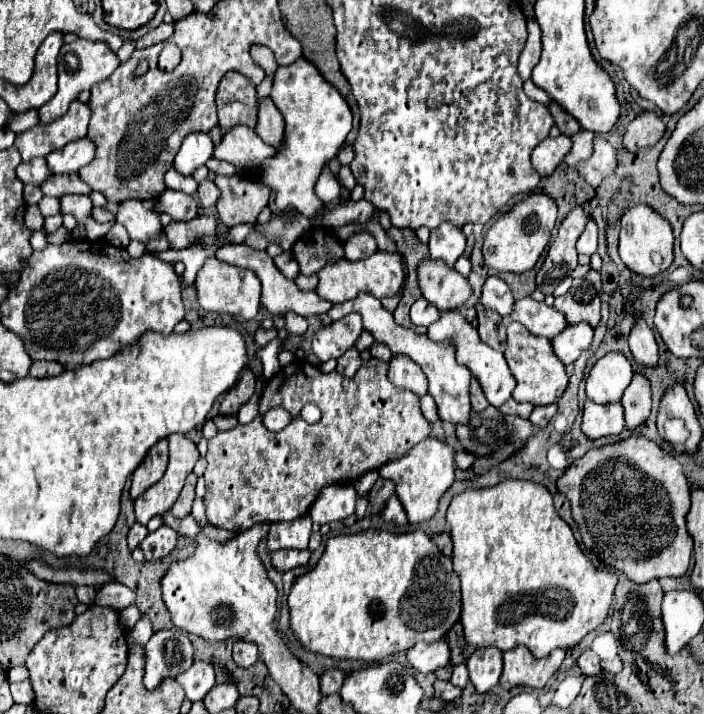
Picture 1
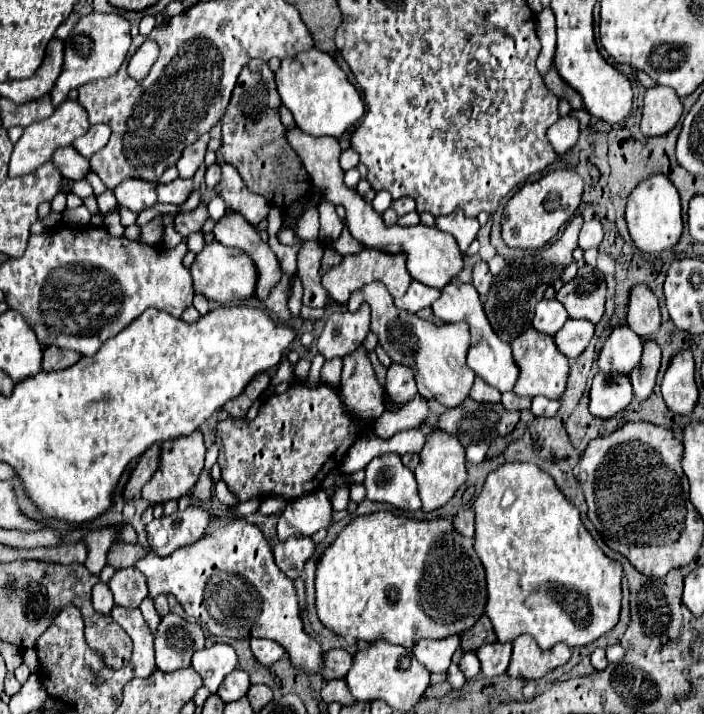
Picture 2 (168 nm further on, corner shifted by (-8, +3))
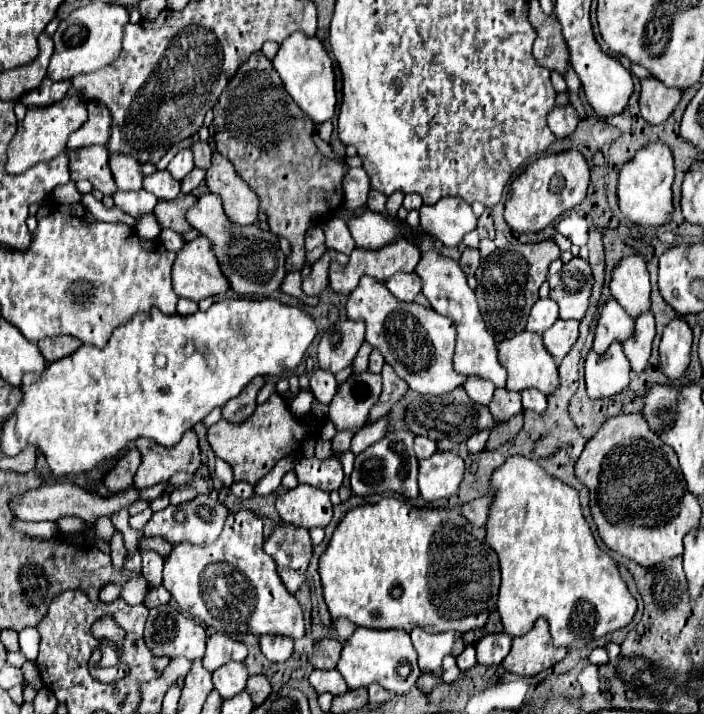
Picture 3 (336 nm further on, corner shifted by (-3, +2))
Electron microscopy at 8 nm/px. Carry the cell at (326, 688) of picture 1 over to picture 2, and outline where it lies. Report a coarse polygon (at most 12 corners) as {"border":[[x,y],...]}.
{"border":[[329,649],[323,655],[325,679],[343,679],[351,667],[351,653]]}

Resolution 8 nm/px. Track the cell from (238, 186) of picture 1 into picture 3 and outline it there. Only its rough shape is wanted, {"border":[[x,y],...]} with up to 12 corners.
{"border":[[214,152],[206,184],[234,224],[258,222],[258,196]]}

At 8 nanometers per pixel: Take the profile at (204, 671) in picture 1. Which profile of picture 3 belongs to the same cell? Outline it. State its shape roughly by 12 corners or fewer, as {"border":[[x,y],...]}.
{"border":[[226,634],[206,642],[202,666],[208,672],[242,662],[246,646]]}

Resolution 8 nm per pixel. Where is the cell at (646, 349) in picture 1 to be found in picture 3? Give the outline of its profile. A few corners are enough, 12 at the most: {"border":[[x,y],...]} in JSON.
{"border":[[640,256],[612,272],[610,290],[628,316],[650,310],[650,278]]}

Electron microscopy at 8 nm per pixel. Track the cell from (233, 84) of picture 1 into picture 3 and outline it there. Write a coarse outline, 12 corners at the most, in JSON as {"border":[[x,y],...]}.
{"border":[[262,54],[214,106],[218,152],[306,262],[342,204],[340,162]]}

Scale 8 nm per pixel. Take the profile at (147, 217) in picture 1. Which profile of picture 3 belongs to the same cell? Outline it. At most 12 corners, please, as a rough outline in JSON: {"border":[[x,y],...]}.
{"border":[[112,156],[114,184],[122,192],[142,190],[144,174],[130,156]]}

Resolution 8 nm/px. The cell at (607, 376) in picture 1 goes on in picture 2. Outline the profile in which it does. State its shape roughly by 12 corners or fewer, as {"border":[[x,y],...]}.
{"border":[[615,325],[599,353],[599,371],[631,373],[643,339]]}

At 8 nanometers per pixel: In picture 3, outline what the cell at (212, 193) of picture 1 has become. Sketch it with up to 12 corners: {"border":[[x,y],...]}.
{"border":[[194,142],[196,168],[208,170],[212,166],[210,144]]}

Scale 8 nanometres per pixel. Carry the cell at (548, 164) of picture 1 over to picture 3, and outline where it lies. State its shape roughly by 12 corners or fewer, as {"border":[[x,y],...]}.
{"border":[[570,104],[554,106],[548,126],[558,140],[576,130],[578,114]]}

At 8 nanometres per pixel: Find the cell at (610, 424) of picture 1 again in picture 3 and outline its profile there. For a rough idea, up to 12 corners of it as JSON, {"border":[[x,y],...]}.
{"border":[[622,346],[586,358],[590,400],[620,394],[630,382]]}

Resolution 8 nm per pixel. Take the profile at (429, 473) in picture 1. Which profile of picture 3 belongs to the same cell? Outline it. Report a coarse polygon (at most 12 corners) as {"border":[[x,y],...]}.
{"border":[[454,452],[420,460],[426,502],[458,492],[464,460]]}

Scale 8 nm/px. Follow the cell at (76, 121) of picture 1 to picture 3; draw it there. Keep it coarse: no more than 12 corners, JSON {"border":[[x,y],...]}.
{"border":[[66,96],[30,108],[8,146],[8,174],[54,160],[88,120]]}

